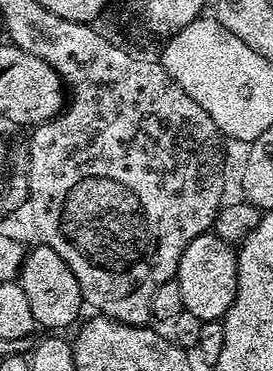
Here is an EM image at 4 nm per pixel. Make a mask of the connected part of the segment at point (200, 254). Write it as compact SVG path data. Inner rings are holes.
M208 232L192 239L180 255L177 281L180 283L180 295L184 299L183 310L201 321L221 321L232 299L236 299L238 282L238 254L229 241L220 239L214 232Z

